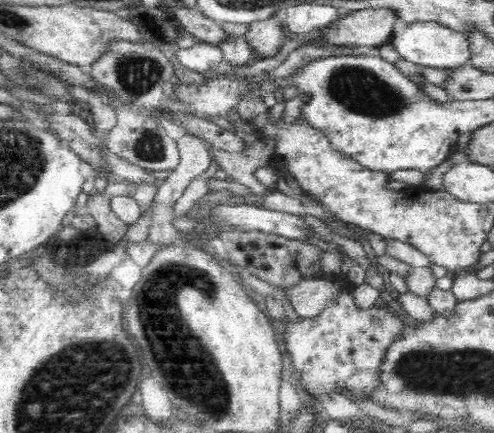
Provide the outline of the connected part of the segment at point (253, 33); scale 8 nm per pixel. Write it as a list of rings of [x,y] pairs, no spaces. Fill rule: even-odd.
[[[274,16],[249,24],[248,31],[243,35],[256,59],[273,58],[282,50],[284,42],[289,37],[284,24]]]

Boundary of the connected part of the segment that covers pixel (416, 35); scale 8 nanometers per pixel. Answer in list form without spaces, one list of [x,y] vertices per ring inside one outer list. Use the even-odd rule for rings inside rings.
[[[438,23],[407,24],[404,32],[393,34],[390,39],[403,59],[422,67],[438,69],[456,69],[463,66],[472,56],[466,35],[458,33],[451,28],[441,26]]]

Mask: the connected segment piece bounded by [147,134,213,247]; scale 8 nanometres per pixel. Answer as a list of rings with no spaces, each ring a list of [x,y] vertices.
[[[185,134],[177,140],[177,145],[179,148],[179,153],[181,154],[180,162],[178,163],[178,166],[169,174],[169,176],[162,180],[162,184],[160,184],[157,193],[155,194],[154,201],[151,203],[151,224],[149,227],[147,240],[148,242],[159,244],[159,246],[163,245],[163,247],[172,245],[173,241],[182,233],[174,229],[174,226],[172,225],[172,220],[177,217],[174,213],[176,201],[180,198],[180,196],[182,196],[189,183],[192,182],[196,176],[204,174],[204,172],[208,170],[210,162],[212,162],[211,150],[213,147],[203,138],[198,138],[197,136],[192,136],[191,134]]]

